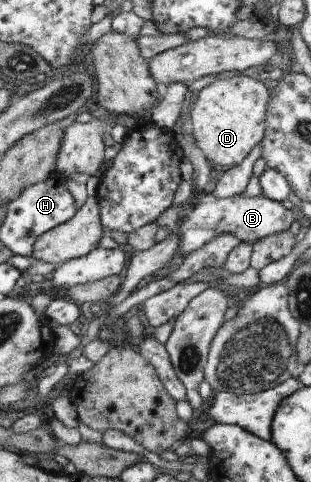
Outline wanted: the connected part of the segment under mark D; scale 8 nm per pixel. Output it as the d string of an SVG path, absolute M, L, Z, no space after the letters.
M241 74L231 78L215 80L212 84L199 91L198 97L192 108L191 120L193 125L194 140L209 161L220 166L238 166L255 149L255 146L262 142L267 131L267 110L271 90L262 82L262 75Z

